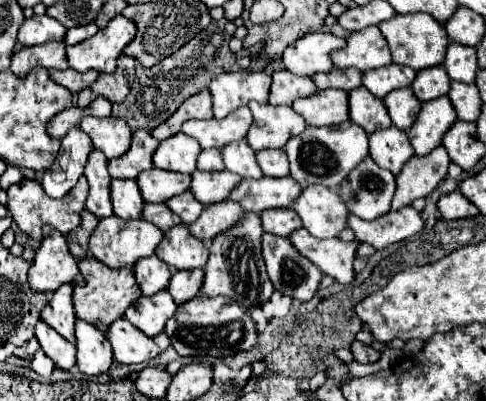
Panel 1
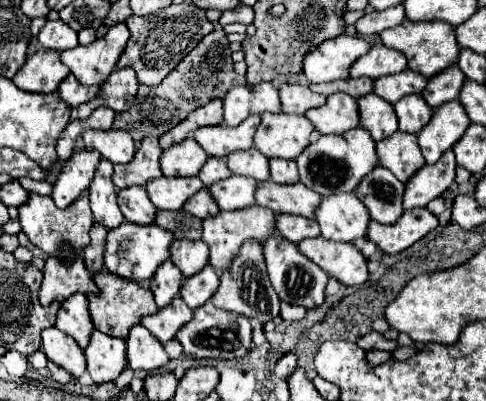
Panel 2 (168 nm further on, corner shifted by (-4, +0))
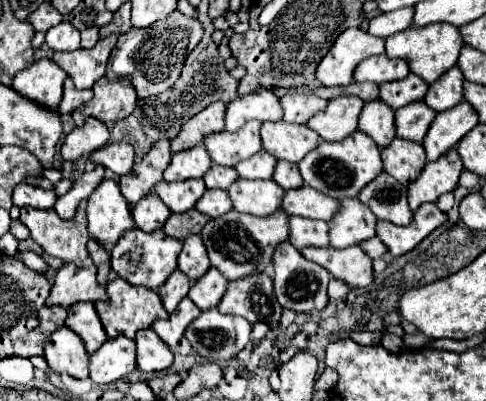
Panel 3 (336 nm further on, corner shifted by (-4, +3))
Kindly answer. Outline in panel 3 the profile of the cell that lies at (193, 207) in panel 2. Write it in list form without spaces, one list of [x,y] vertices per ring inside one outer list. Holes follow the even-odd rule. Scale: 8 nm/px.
[[[206,190],[194,208],[208,214],[210,218],[214,218],[214,216],[222,216],[224,212],[230,212],[232,202],[230,202],[226,190]]]

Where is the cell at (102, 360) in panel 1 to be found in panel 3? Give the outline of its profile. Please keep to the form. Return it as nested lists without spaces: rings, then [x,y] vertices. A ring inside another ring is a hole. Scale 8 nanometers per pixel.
[[[108,338],[90,356],[90,378],[94,384],[108,384],[128,376],[136,368],[136,344],[130,338]]]

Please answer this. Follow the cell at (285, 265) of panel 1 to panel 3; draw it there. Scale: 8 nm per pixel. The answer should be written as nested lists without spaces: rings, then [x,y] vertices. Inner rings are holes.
[[[288,240],[276,246],[272,262],[274,262],[274,294],[282,304],[282,308],[290,308],[294,312],[312,312],[312,310],[322,310],[328,304],[328,294],[326,294],[330,280],[328,270],[306,260]]]

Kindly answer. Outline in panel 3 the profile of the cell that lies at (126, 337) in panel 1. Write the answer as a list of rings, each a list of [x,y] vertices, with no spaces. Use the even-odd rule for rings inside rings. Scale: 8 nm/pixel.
[[[144,328],[136,332],[136,364],[142,372],[160,372],[170,368],[174,354],[170,352],[160,338],[156,338],[152,328]]]

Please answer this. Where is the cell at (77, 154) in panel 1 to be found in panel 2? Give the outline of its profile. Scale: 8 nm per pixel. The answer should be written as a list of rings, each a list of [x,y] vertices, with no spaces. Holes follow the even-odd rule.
[[[78,151],[64,163],[62,173],[58,181],[54,183],[54,193],[52,193],[52,199],[58,209],[66,209],[72,201],[80,197],[82,191],[90,187],[100,159],[102,159],[100,153]]]

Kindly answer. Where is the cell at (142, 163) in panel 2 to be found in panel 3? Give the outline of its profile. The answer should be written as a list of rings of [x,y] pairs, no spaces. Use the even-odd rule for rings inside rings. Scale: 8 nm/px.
[[[168,140],[154,142],[152,150],[148,150],[148,154],[144,154],[144,158],[134,164],[132,172],[124,174],[124,178],[120,178],[122,196],[130,204],[136,204],[142,196],[152,192],[154,184],[158,184],[162,180],[162,172],[168,166],[170,158],[172,158],[170,142]]]

